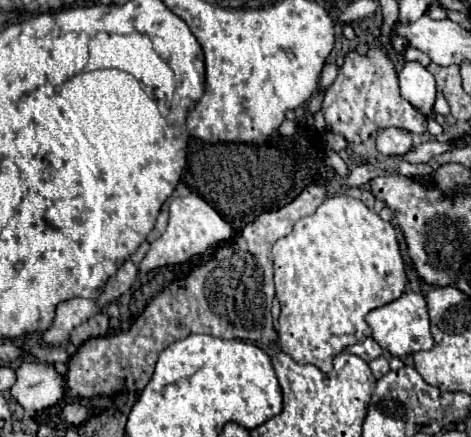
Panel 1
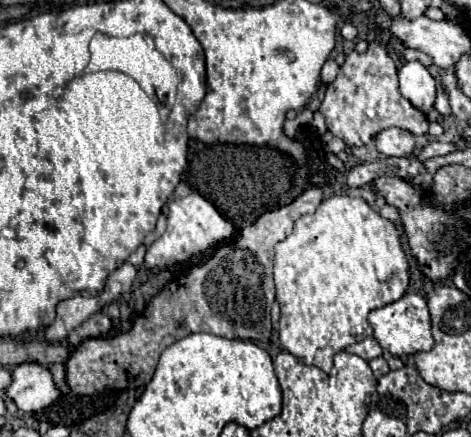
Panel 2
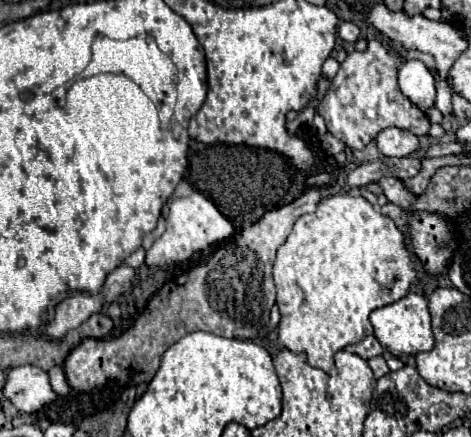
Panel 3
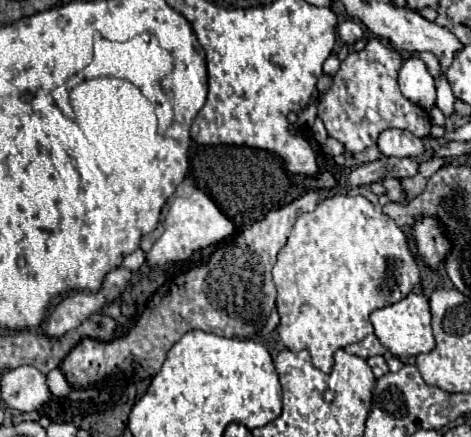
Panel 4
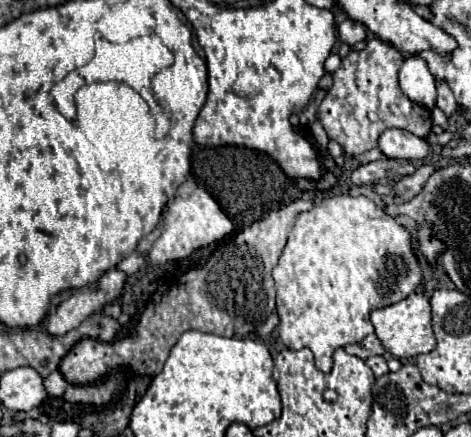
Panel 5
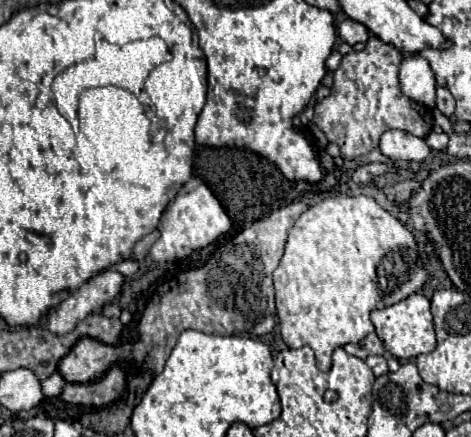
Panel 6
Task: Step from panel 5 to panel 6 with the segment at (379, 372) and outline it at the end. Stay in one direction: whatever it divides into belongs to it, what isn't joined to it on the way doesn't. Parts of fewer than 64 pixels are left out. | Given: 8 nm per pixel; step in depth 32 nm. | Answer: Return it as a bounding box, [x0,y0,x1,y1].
[366,356,388,376]

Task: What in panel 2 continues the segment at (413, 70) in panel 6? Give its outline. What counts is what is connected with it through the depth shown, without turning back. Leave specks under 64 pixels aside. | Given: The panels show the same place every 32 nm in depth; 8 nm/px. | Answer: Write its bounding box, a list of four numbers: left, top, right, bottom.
[398,62,436,114]

